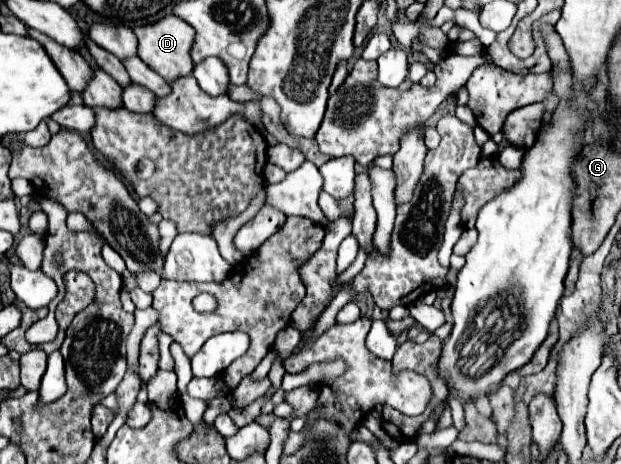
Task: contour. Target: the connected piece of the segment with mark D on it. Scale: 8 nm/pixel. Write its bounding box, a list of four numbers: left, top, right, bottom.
[133,16,195,84]

